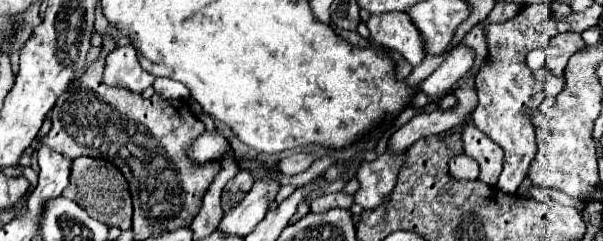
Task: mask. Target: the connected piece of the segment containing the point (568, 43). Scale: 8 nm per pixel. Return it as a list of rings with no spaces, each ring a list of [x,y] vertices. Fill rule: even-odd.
[[[564,32],[564,34],[558,34],[556,38],[552,38],[550,44],[546,46],[548,70],[556,76],[562,76],[570,56],[576,54],[578,48],[582,48],[582,44],[584,44],[584,40],[576,32]]]

